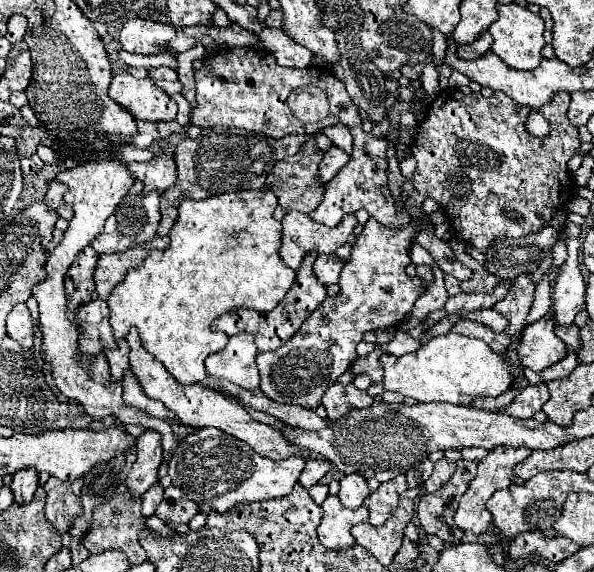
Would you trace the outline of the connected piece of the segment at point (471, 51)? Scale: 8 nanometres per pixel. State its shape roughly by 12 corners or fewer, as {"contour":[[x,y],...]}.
{"contour":[[484,32],[476,42],[458,46],[458,56],[474,60],[484,56],[492,38]]}

